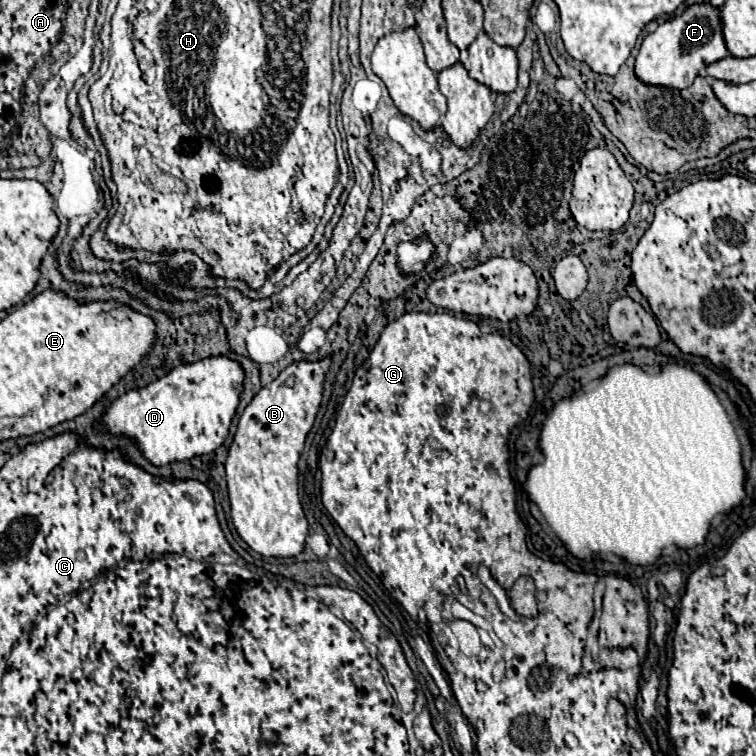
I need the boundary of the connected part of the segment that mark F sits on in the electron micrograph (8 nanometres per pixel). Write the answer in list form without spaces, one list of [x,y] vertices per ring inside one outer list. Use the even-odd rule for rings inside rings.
[[[707,4],[689,6],[681,16],[671,22],[659,24],[659,28],[645,36],[639,54],[635,58],[635,76],[647,86],[665,86],[685,90],[699,76],[701,68],[729,56],[725,42],[721,40],[721,20],[717,8]]]

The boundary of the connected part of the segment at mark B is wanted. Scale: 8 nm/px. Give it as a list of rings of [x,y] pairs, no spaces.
[[[325,358],[287,366],[249,402],[229,446],[225,472],[231,520],[237,534],[261,556],[291,558],[305,548],[307,518],[297,494],[297,462],[321,404],[323,378],[329,364],[329,358]]]

